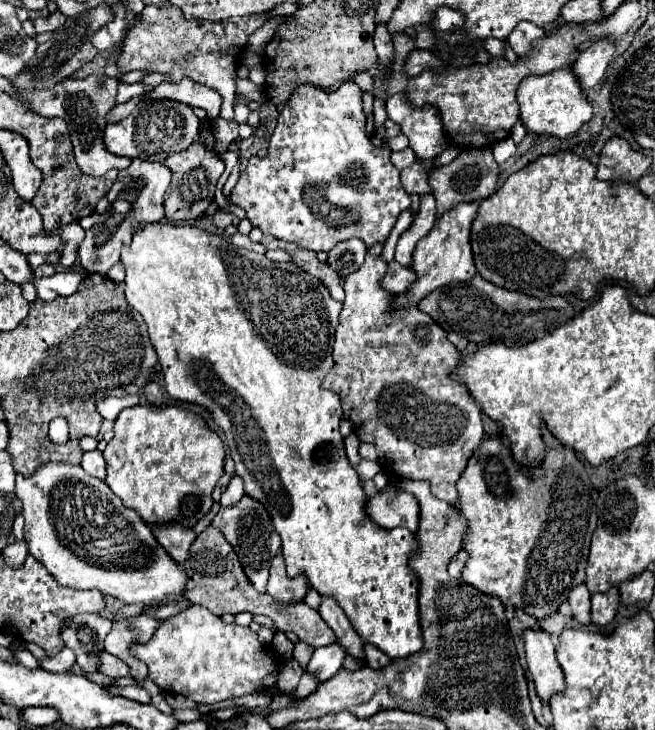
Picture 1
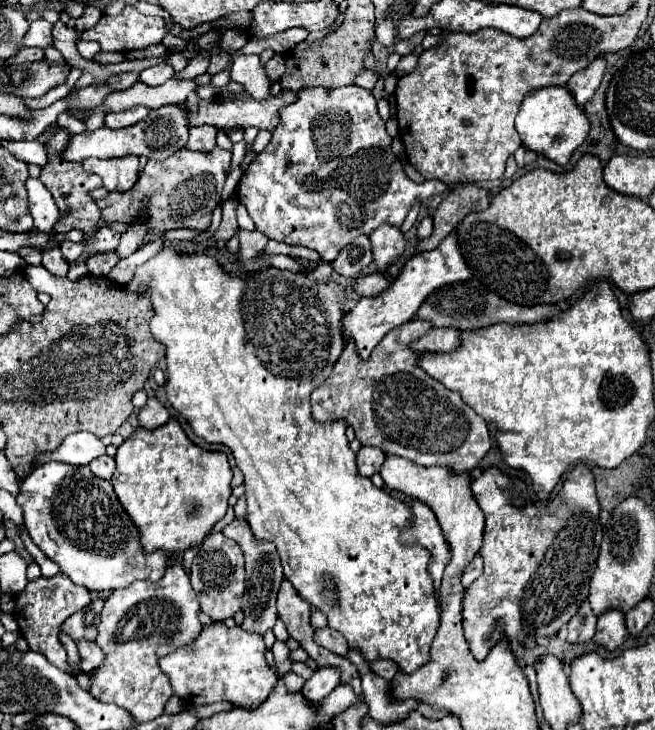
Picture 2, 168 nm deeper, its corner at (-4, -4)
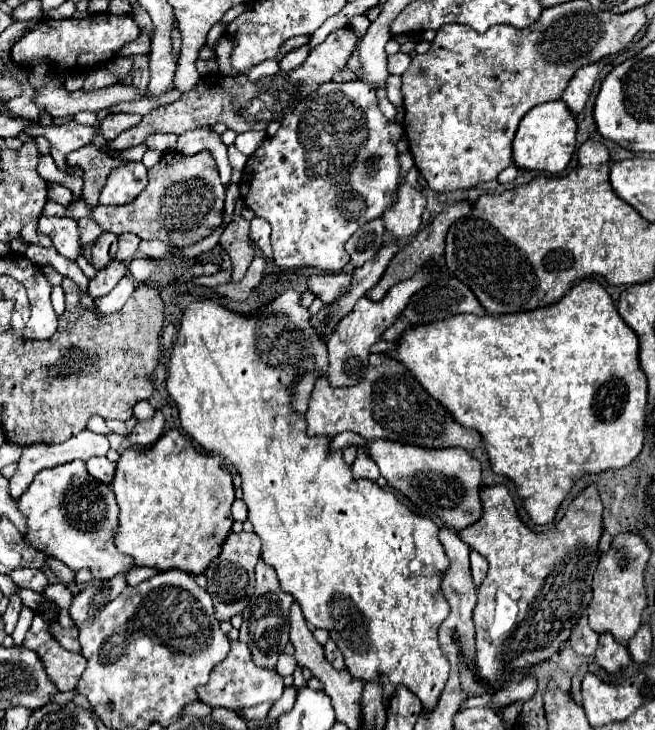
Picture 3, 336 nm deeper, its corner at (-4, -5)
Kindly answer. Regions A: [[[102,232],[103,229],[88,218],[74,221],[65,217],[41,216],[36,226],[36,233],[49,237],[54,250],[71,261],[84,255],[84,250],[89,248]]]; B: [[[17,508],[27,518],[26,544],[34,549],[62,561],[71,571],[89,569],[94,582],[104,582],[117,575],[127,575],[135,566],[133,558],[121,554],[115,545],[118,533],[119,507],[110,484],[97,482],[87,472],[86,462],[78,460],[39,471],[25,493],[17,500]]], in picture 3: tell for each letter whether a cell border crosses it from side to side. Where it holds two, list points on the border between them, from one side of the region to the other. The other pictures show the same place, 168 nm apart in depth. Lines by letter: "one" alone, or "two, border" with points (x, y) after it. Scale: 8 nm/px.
A: two, border (77, 221), (79, 242), (84, 249)
B: one

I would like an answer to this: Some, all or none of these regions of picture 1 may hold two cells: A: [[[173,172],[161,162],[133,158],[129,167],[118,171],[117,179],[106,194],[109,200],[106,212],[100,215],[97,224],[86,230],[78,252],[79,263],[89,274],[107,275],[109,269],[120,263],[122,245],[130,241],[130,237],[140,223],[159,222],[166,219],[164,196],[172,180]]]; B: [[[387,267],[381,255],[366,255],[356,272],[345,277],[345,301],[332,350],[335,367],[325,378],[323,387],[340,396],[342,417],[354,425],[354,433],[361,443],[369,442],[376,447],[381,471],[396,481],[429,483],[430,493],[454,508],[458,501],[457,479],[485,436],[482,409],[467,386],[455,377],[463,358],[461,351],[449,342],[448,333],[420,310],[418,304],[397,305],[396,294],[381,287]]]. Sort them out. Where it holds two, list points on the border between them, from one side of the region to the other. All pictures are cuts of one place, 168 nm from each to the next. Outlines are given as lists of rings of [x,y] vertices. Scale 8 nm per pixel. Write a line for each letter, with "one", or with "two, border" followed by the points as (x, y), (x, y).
A: one
B: one

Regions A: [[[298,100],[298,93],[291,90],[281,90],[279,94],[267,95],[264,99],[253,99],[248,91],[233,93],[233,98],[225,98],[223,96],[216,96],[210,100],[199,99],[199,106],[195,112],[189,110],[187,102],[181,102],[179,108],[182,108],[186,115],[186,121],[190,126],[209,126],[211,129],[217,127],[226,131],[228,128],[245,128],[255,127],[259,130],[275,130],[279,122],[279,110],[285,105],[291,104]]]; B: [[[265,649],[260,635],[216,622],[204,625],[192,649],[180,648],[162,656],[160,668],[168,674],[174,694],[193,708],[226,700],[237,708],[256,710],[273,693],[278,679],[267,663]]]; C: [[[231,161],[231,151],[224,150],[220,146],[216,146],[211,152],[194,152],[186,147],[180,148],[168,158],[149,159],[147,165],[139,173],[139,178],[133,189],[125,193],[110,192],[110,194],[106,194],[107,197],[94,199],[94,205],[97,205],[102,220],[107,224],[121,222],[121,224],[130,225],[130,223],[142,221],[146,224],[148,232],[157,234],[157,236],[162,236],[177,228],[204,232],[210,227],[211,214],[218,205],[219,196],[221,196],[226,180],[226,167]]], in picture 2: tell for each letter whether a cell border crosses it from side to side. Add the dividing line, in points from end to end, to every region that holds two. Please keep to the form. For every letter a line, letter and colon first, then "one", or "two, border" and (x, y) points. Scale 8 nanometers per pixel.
A: one
B: one
C: one

